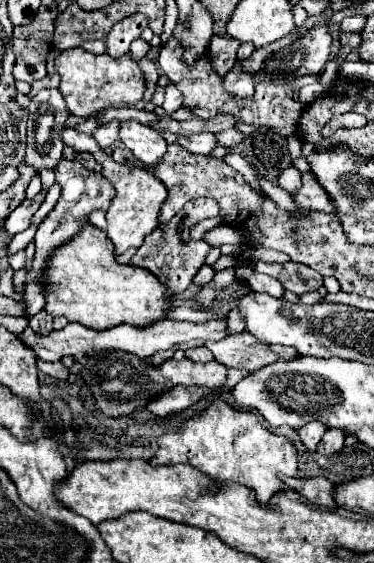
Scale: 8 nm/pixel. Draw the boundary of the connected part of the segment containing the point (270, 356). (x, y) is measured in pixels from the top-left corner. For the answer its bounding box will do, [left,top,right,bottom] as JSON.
[154,332,300,372]

